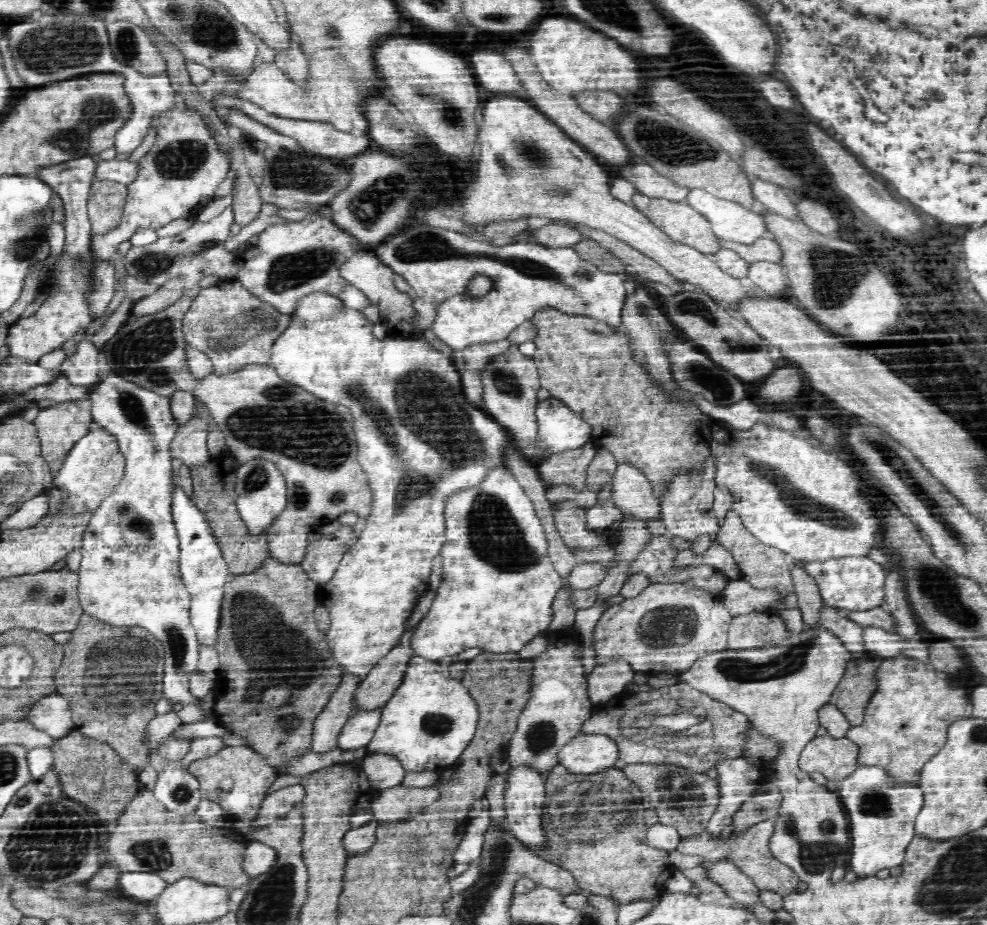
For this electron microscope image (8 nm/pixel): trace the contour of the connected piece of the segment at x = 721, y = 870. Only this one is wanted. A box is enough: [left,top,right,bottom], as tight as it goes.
[708,861,761,908]

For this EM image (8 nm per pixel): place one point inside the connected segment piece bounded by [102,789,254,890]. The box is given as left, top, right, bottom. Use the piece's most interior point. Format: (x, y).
(150, 838)

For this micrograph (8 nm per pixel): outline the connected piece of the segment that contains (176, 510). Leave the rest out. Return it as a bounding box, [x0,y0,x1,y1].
[171,481,232,648]

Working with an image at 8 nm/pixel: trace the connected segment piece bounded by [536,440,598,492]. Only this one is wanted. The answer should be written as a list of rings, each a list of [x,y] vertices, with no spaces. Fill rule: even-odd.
[[[591,440],[581,448],[558,452],[542,460],[539,464],[538,474],[549,486],[568,484],[576,491],[586,485],[586,471],[589,463],[593,461],[598,446]]]

